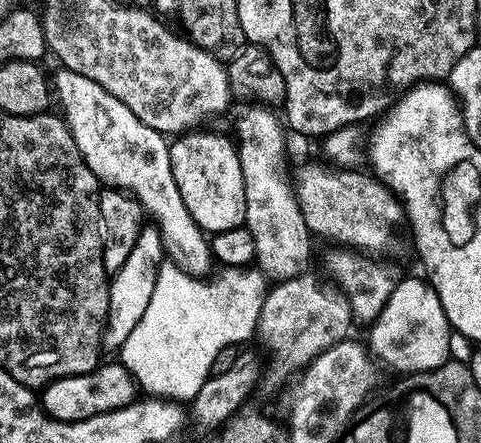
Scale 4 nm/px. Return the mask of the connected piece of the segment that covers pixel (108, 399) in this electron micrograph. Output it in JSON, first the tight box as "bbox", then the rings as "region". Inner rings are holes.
{"bbox":[40,361,140,423],"region":[[[118,361],[105,363],[103,362],[93,371],[83,375],[69,375],[63,379],[53,379],[46,384],[41,392],[40,402],[47,415],[53,419],[71,423],[72,421],[84,421],[88,417],[96,417],[100,413],[115,411],[135,402],[140,388],[134,382],[134,377],[128,368],[123,367]],[[136,393],[137,395],[134,395]]]}

